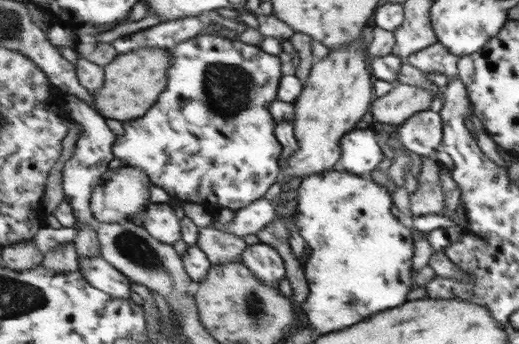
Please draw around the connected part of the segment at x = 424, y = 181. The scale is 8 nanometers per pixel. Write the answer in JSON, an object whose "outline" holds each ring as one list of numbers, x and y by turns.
{"outline":[[422,156,417,175,417,189,409,194,411,215,444,214,446,192,440,184,441,168,435,158]]}

